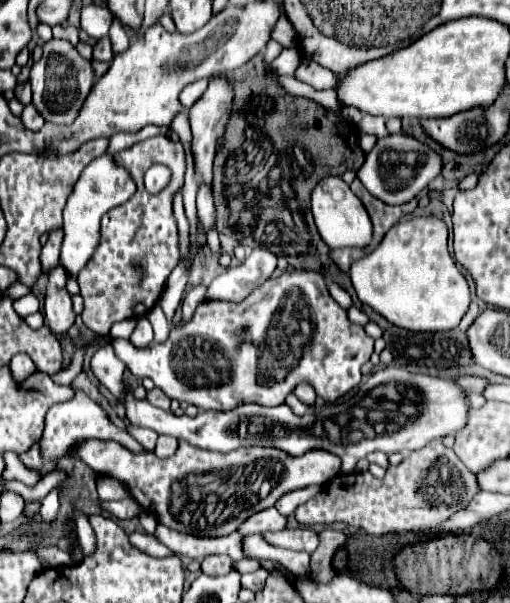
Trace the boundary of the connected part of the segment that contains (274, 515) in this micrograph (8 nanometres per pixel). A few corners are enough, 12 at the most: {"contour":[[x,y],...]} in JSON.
{"contour":[[275,507],[251,515],[239,533],[281,531],[287,517]]}

